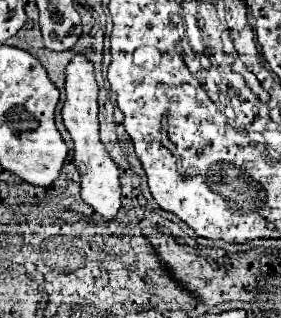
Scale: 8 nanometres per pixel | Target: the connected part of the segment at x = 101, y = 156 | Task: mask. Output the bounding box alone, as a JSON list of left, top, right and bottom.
[62,53,120,219]

